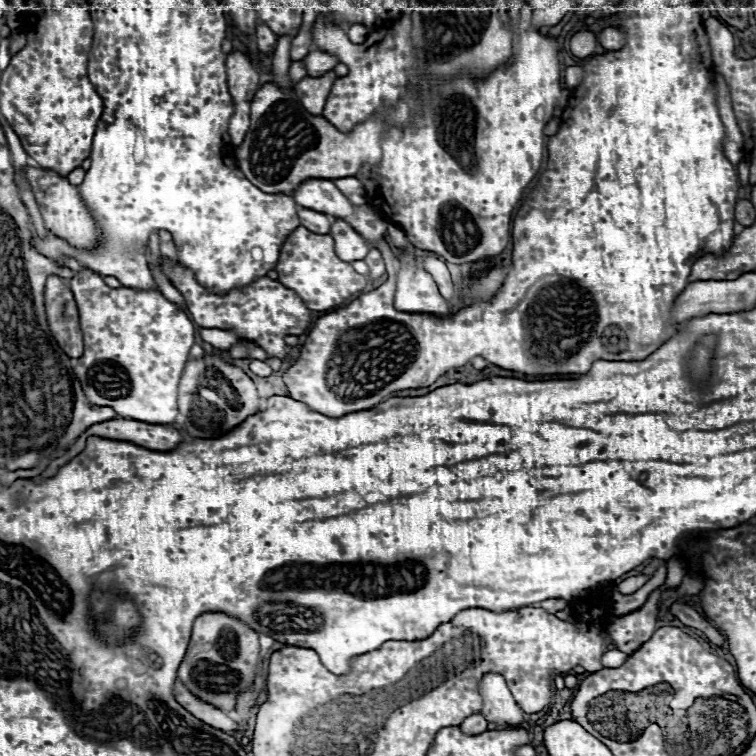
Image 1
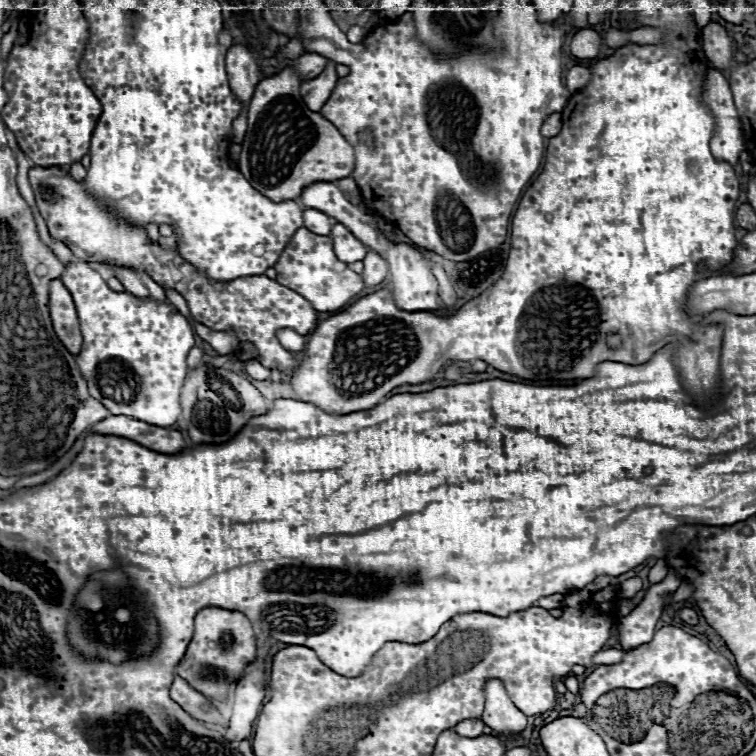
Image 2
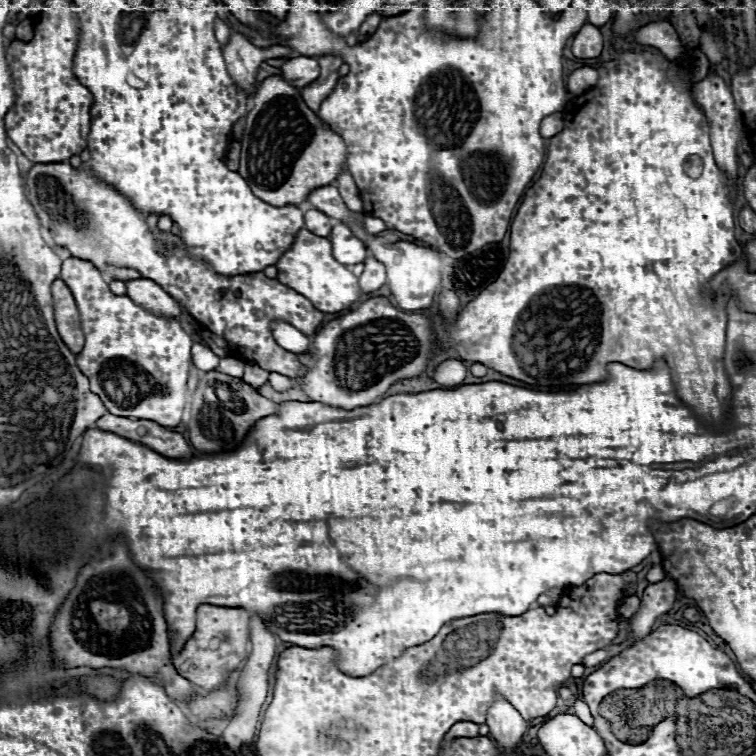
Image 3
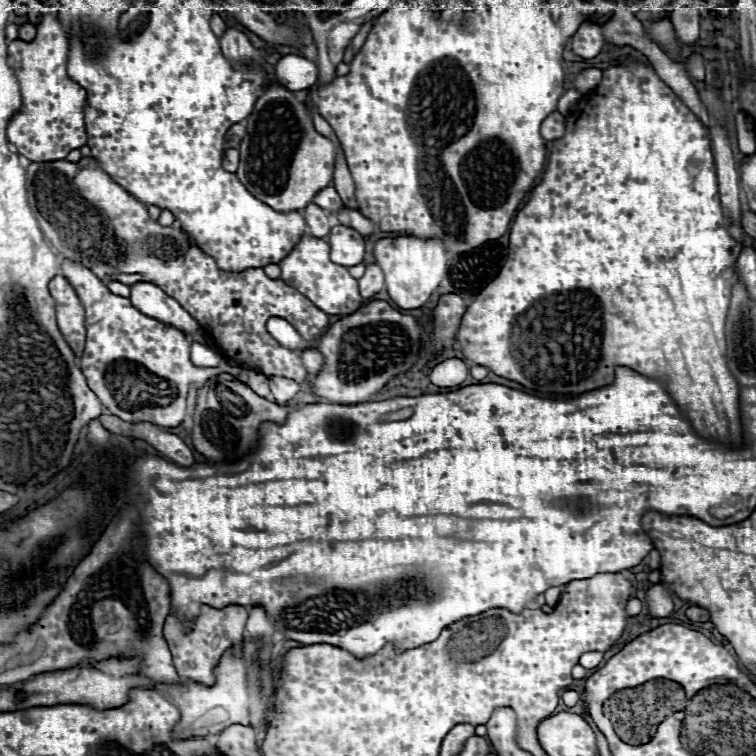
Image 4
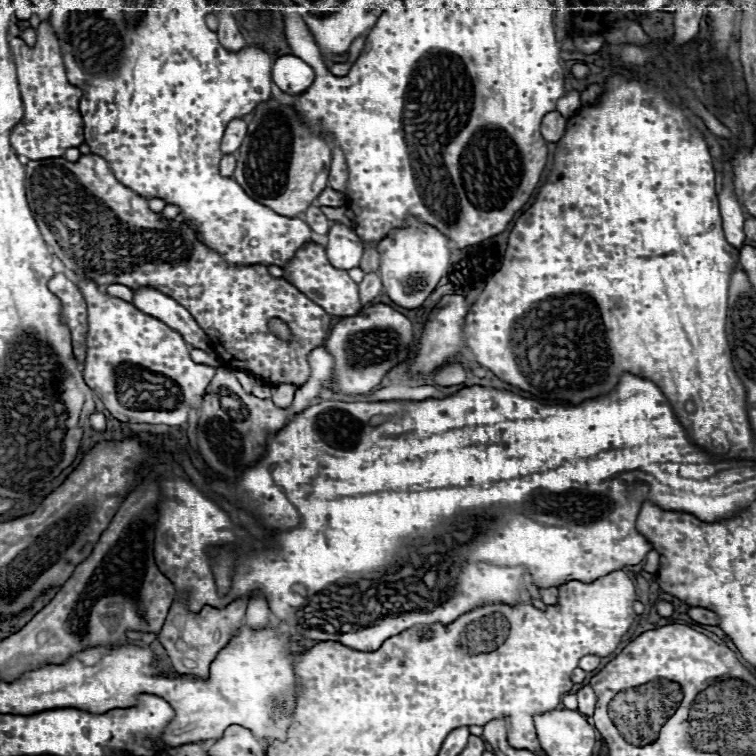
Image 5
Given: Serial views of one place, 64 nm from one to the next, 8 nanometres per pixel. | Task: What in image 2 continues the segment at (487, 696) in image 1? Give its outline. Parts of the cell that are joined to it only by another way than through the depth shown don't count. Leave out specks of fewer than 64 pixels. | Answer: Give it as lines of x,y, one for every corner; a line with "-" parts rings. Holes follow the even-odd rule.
496,678
486,682
486,708
482,720
494,730
498,736
514,738
526,728
526,716
512,704
510,696
504,690
504,684

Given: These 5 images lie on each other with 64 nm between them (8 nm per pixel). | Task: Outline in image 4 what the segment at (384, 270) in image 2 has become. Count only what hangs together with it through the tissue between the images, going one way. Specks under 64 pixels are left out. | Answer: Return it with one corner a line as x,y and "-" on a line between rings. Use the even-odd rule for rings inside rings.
366,264
366,272
358,282
360,282
362,298
372,298
372,294
376,294
384,288
382,268
378,264

